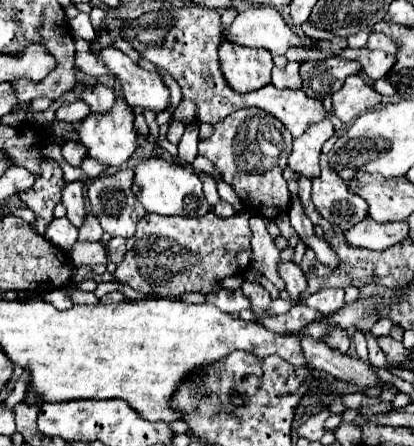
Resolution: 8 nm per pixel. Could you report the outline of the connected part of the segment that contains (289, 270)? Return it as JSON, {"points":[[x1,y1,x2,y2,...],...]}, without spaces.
{"points":[[278,261,278,273,286,283,286,291,290,293,292,303,298,303,302,299,302,293,306,289,306,277,298,265,292,261]]}

